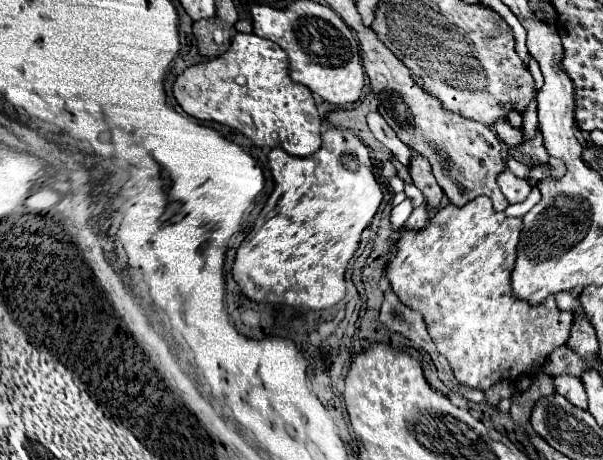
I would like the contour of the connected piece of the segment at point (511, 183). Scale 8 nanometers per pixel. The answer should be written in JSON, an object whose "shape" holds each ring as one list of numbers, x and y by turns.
{"shape":[[503,170,501,178,497,178,497,180,499,180,501,192,503,192,505,198,509,200,509,204,523,202,523,200,529,196,529,192,531,192,531,186,529,186,525,180,521,180,521,178,517,178,515,174,511,174,509,170]]}

